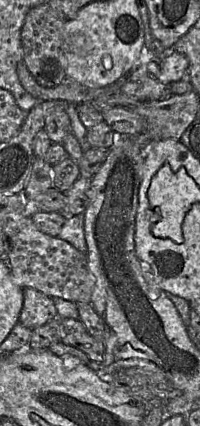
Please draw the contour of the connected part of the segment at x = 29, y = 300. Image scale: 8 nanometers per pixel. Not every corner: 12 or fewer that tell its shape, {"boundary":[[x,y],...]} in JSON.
{"boundary":[[24,288],[19,323],[30,329],[58,317],[54,298]]}

